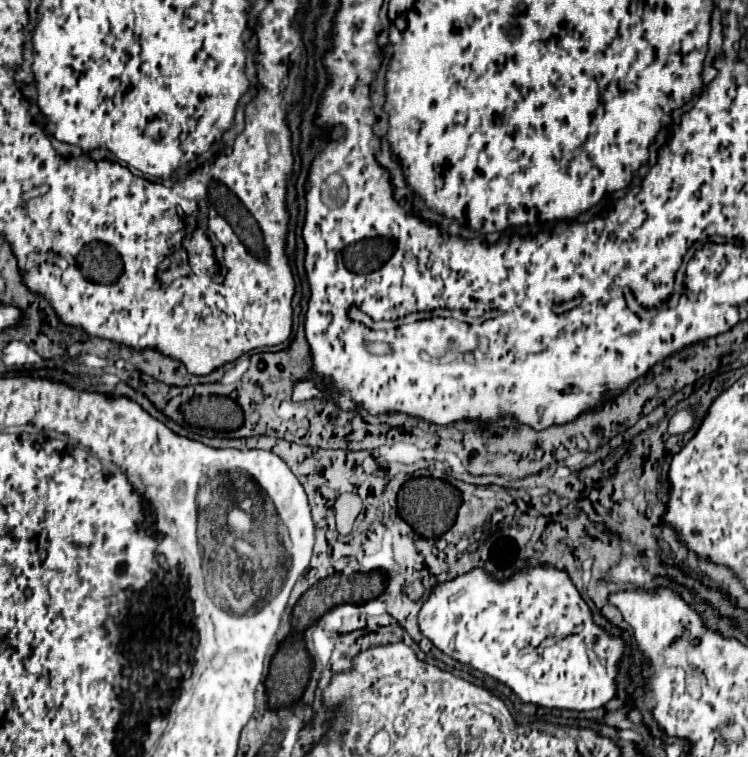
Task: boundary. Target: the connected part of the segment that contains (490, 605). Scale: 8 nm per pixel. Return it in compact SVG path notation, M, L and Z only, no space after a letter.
M546 564L526 566L498 580L484 568L472 568L462 576L432 586L418 612L418 626L446 656L504 682L522 702L544 708L594 710L616 696L616 676L618 662L624 656L624 640L608 634L592 620L590 606L566 570Z

